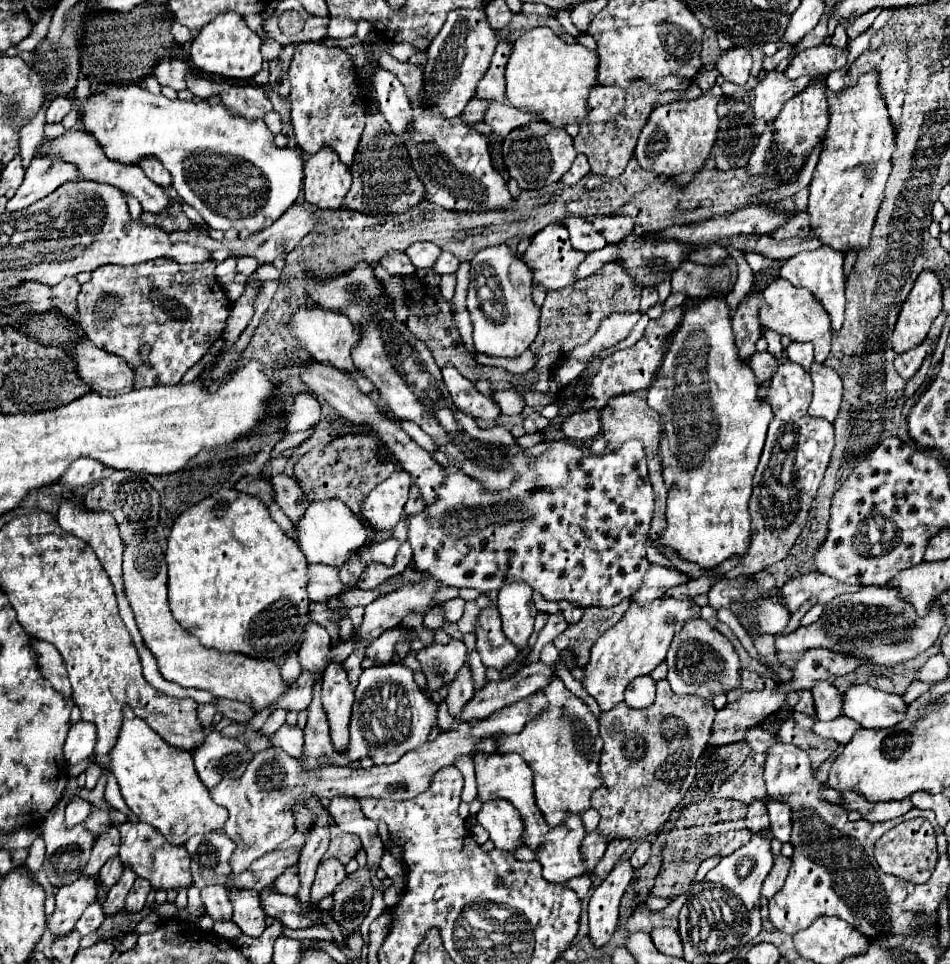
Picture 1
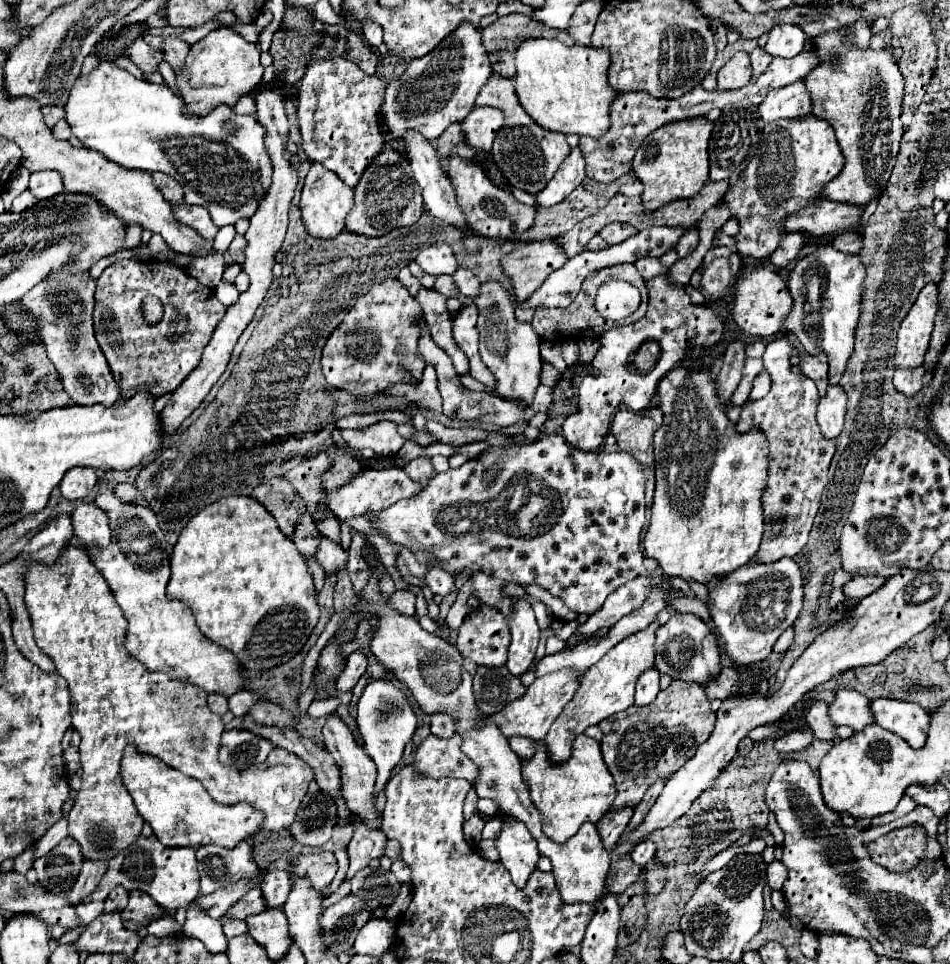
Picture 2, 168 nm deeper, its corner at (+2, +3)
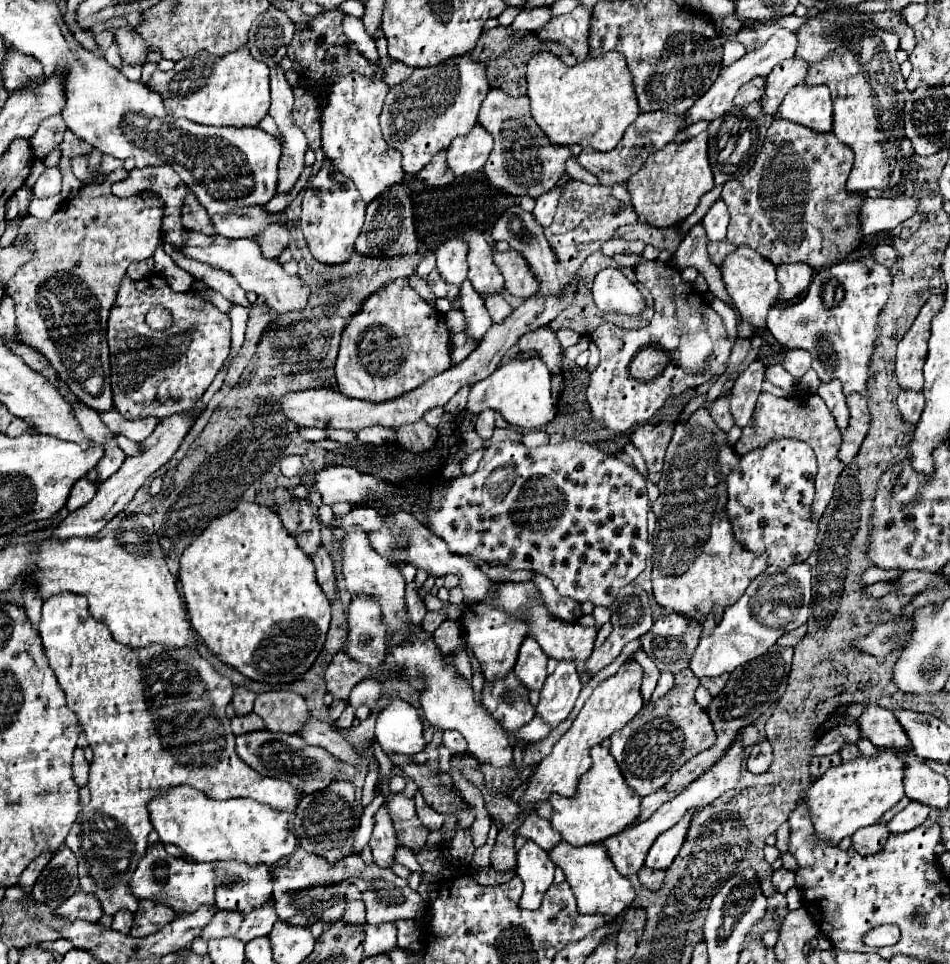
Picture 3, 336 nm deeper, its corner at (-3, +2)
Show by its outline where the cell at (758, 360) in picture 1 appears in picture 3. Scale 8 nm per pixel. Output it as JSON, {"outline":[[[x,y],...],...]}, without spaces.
{"outline":[[[756,359],[734,381],[730,407],[732,407],[732,415],[738,427],[746,427],[752,417],[754,403],[756,403],[756,397],[760,395],[760,387],[764,381],[764,371],[766,371],[764,363]]]}

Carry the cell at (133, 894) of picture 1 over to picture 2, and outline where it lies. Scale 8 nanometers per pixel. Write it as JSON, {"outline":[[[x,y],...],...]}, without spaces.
{"outline":[[[131,892],[127,908],[125,912],[121,912],[121,920],[127,930],[139,930],[143,926],[149,926],[153,920],[161,916],[163,916],[163,908],[157,906],[151,896],[141,892]]]}

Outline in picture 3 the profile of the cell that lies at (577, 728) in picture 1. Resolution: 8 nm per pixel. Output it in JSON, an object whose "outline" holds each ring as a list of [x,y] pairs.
{"outline":[[[594,745],[590,749],[592,767],[580,777],[578,781],[578,793],[574,797],[562,797],[562,795],[550,795],[548,801],[552,805],[552,817],[550,825],[554,831],[562,835],[564,841],[570,845],[590,845],[604,841],[606,837],[612,837],[626,829],[636,817],[640,807],[640,797],[624,783],[624,777],[614,761],[614,757],[604,749],[602,745]]]}

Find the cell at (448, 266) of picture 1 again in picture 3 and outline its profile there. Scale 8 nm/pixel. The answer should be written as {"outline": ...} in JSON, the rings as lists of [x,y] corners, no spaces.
{"outline":[[[488,293],[484,297],[484,305],[486,305],[486,309],[488,309],[488,313],[490,313],[494,323],[502,323],[510,315],[510,311],[512,311],[510,305],[498,293]]]}

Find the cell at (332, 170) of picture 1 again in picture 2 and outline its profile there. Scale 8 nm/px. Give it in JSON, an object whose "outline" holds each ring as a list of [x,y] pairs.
{"outline":[[[313,162],[303,184],[299,208],[301,208],[301,218],[307,234],[313,238],[331,240],[337,238],[345,228],[345,218],[353,208],[353,190],[335,172],[329,172],[321,164]]]}

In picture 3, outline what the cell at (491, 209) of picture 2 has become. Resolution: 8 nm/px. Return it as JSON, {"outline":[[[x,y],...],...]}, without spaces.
{"outline":[[[514,205],[514,207],[506,209],[506,213],[502,213],[502,217],[498,217],[498,221],[494,221],[494,225],[492,225],[492,229],[490,229],[490,235],[492,235],[494,241],[508,241],[514,251],[520,251],[520,253],[526,257],[526,261],[528,261],[528,265],[532,267],[534,275],[536,275],[536,277],[540,279],[540,283],[542,283],[538,295],[560,293],[562,285],[560,285],[560,281],[558,281],[558,277],[556,277],[556,265],[554,265],[554,263],[556,263],[556,257],[554,257],[550,245],[548,245],[548,241],[546,241],[546,237],[544,237],[542,225],[538,225],[538,221],[534,221],[534,215],[532,215],[532,213],[524,211],[520,205]]]}

